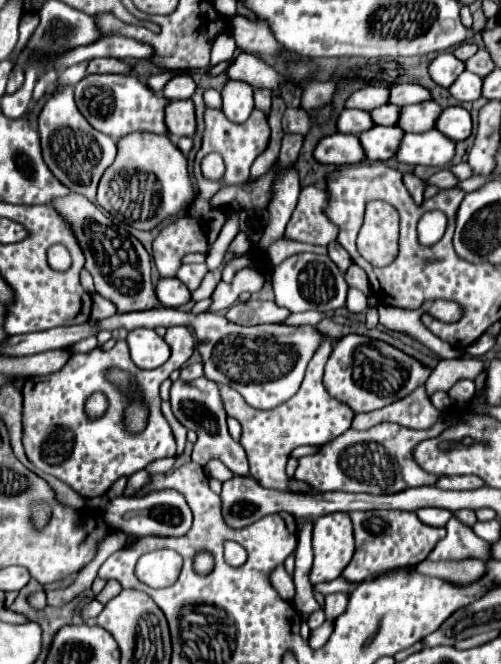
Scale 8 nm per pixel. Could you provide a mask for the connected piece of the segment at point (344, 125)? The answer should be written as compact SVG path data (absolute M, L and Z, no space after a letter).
M345 109L339 119L337 119L337 129L341 133L351 133L351 135L361 135L363 131L371 129L375 123L371 123L371 115L367 111L359 109Z

